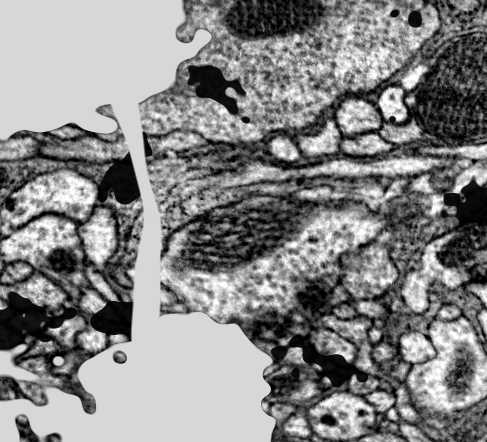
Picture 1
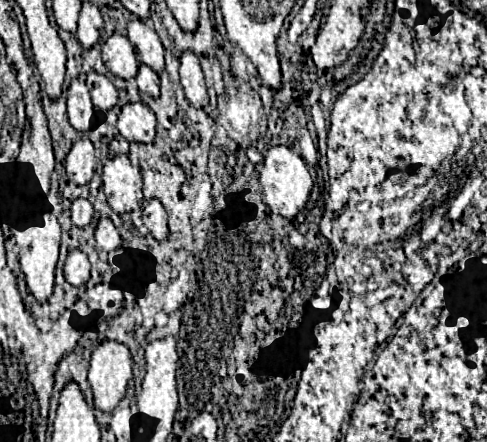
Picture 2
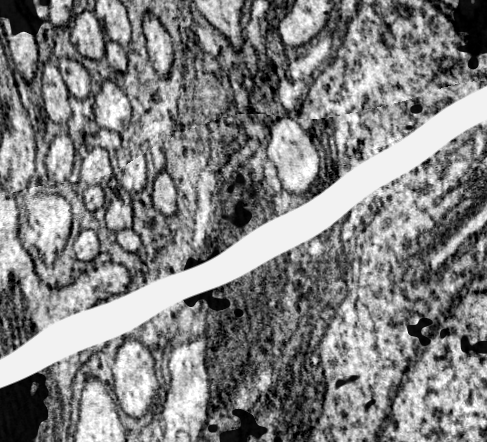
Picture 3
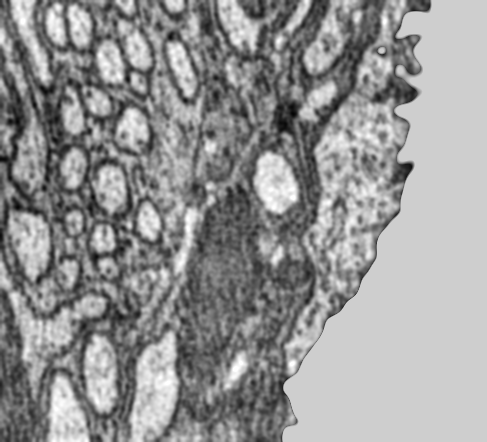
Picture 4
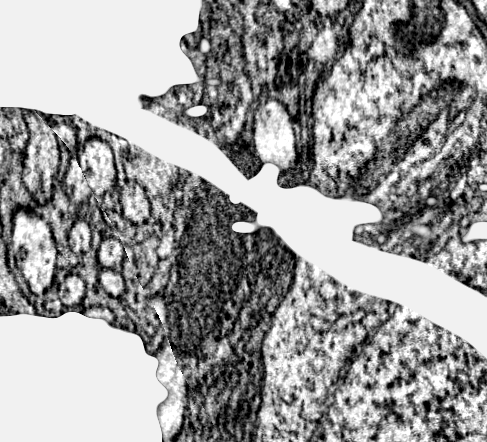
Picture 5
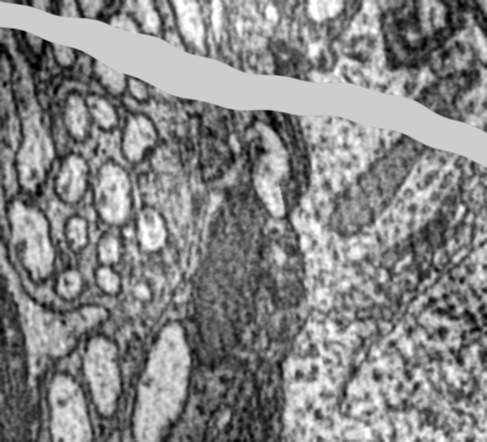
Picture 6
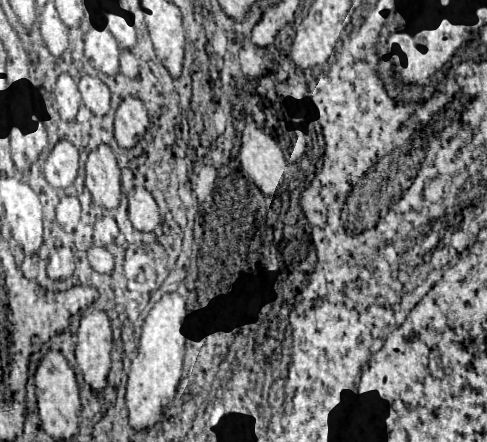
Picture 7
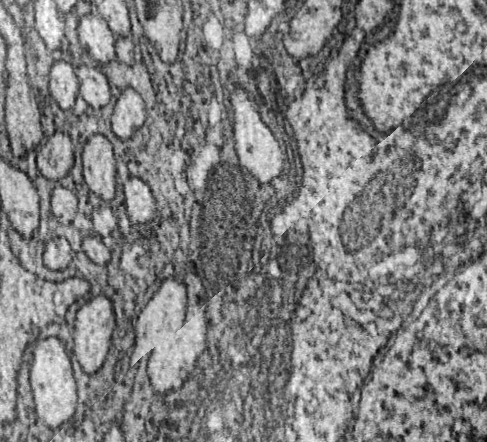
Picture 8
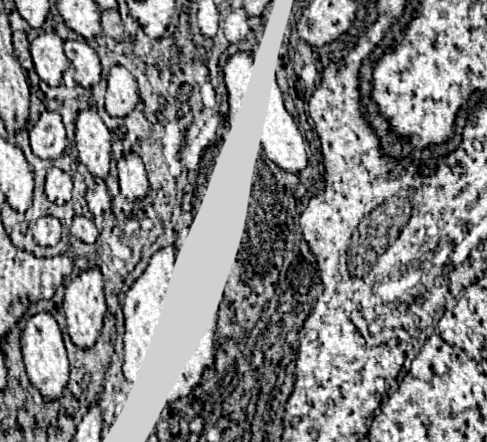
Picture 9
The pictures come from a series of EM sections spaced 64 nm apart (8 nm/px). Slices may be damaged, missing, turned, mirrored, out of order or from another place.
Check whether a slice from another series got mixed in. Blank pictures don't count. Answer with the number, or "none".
1

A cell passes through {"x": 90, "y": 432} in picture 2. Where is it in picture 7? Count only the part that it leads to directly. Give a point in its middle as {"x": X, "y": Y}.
{"x": 59, "y": 410}

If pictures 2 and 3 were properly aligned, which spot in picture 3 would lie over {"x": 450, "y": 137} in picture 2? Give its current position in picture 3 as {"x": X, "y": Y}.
{"x": 474, "y": 145}

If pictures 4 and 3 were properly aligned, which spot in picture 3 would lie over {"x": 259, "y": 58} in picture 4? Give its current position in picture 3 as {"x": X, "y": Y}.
{"x": 232, "y": 21}

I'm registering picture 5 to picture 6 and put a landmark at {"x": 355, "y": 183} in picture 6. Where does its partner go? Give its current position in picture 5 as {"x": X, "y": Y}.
{"x": 357, "y": 163}

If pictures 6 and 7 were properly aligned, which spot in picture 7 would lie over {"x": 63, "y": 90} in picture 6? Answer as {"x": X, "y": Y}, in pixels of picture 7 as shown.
{"x": 55, "y": 77}

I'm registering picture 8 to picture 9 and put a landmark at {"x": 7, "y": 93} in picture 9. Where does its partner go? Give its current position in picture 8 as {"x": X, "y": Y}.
{"x": 17, "y": 112}

